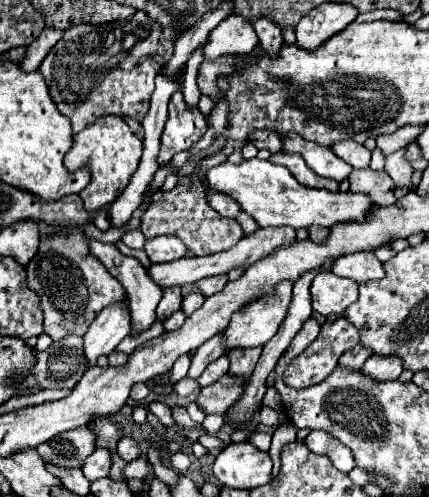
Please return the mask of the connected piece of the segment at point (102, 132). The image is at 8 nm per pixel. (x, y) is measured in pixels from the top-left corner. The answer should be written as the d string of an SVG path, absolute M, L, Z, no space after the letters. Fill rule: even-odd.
M100 117L100 121L94 121L88 125L88 129L82 129L74 135L74 147L66 153L64 165L74 171L80 167L88 167L92 171L90 185L80 193L84 201L86 211L98 211L110 203L126 189L130 177L138 169L142 155L142 141L132 133L132 129L126 125L122 117Z

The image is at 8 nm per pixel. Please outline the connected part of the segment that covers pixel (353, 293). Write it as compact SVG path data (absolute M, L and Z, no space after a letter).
M318 273L310 287L312 309L324 317L336 313L342 315L348 305L358 299L358 283L342 279L334 273Z

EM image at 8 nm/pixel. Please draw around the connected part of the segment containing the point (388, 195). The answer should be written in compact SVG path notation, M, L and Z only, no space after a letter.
M354 169L350 173L350 191L352 193L366 193L372 197L376 205L394 205L394 181L388 177L386 171L372 171L372 169Z

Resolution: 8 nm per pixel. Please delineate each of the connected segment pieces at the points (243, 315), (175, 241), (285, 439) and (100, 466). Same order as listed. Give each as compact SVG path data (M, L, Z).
M280 281L276 293L250 301L244 309L232 315L224 331L224 345L230 347L256 347L268 343L286 317L292 297L292 281Z
M178 237L148 239L144 251L152 263L168 263L186 255L186 245Z
M284 423L284 425L280 425L280 427L276 429L276 433L274 433L274 437L272 437L270 451L268 451L273 462L272 480L277 477L280 471L280 449L282 449L282 445L286 445L286 443L290 443L290 441L296 441L296 433L298 433L298 429L296 429L292 423Z
M98 447L98 449L86 459L82 471L84 471L84 475L86 475L88 481L96 481L96 479L100 479L100 477L106 477L108 471L110 471L110 467L112 467L112 459L110 459L108 449Z

